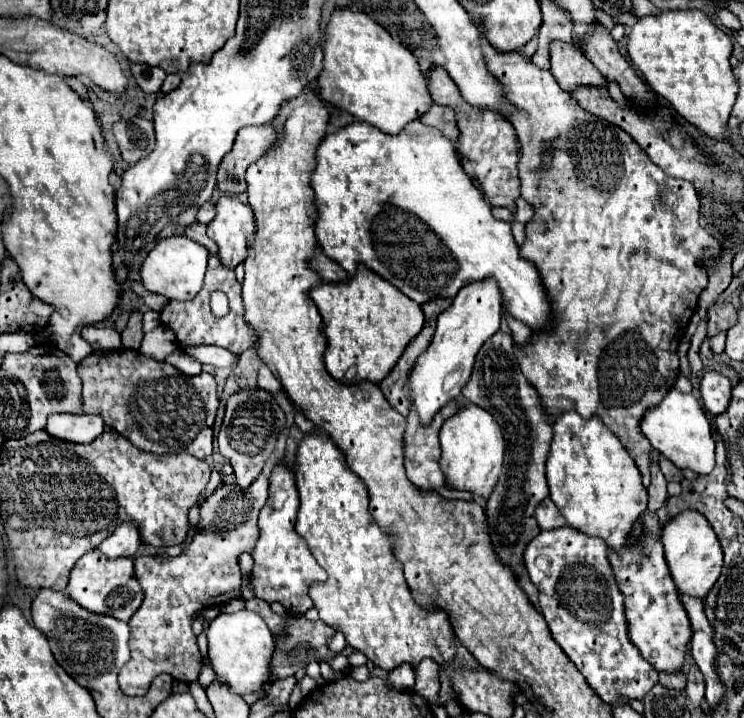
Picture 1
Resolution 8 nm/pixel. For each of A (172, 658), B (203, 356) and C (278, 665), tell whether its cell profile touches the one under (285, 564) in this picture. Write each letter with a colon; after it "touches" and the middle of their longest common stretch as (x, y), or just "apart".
A: touches (258, 516)
B: apart
C: touches (295, 616)

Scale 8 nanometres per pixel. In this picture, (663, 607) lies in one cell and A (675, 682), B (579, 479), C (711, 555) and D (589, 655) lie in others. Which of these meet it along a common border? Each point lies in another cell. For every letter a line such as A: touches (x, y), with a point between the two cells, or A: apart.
A: touches (670, 673)
B: touches (638, 539)
C: touches (667, 562)
D: touches (625, 616)

